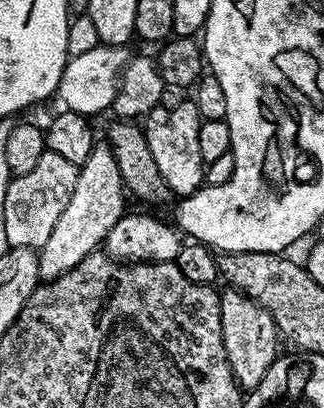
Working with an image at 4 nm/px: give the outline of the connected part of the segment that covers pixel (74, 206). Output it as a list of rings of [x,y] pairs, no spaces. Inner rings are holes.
[[[95,145],[88,161],[78,168],[76,189],[72,189],[72,197],[68,197],[68,205],[64,205],[64,213],[60,213],[60,221],[56,221],[56,229],[52,229],[52,237],[44,241],[37,252],[39,259],[39,277],[49,281],[68,273],[84,257],[99,250],[105,244],[106,235],[120,221],[127,210],[128,192],[123,183],[120,169],[116,165],[116,157],[110,152],[109,146]]]

